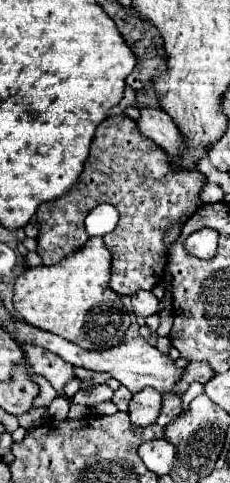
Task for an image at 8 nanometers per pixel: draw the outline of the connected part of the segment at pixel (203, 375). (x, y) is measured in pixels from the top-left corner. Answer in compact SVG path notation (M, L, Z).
M190 361L190 363L184 367L184 377L182 377L180 385L176 385L176 393L178 393L178 395L184 395L192 381L206 383L212 375L214 375L214 371L210 369L210 365L202 363L202 361Z

